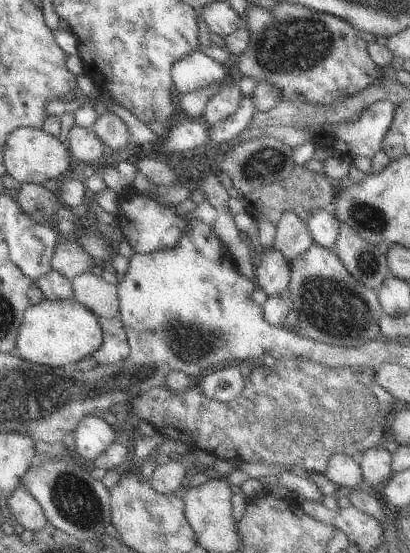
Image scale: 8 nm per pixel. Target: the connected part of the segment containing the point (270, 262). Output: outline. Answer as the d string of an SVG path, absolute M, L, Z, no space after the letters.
M270 246L263 249L261 260L255 268L254 283L267 297L287 290L291 278L291 264L280 250Z

